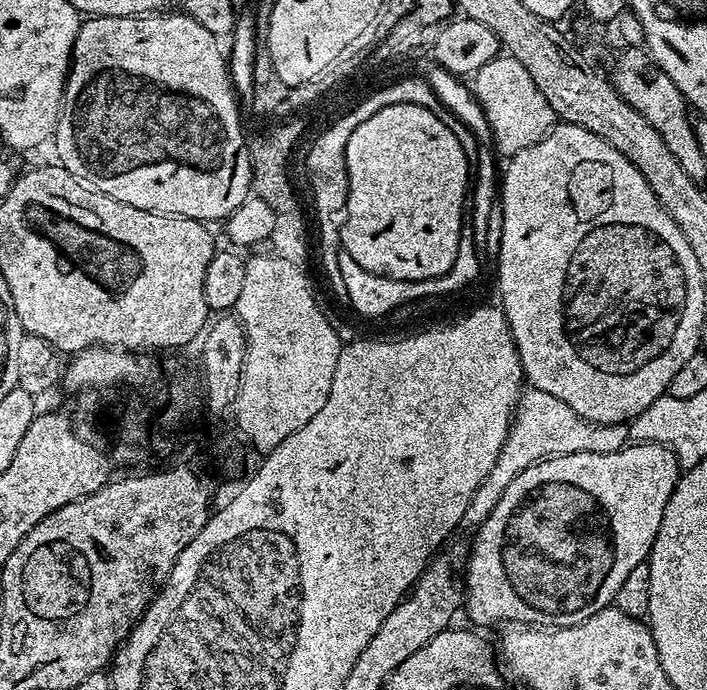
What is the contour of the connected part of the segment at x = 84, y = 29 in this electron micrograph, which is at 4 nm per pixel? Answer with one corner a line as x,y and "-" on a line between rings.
145,14
145,15
143,15
143,16
92,16
92,17
91,17
91,18
88,18
88,19
85,19
85,20
84,20
84,21
83,21
83,23
81,23
81,26
80,26
80,29
79,29
79,30
78,30
78,34
77,34
77,35
76,35
76,41
75,41
75,42
74,42
74,46
73,46
73,47
72,47
72,62
71,62
71,65
70,65
70,67
69,67
69,70
68,70
68,83
67,83
67,85
66,85
66,96
67,96
67,99
68,99
68,100
69,100
69,101
70,101
70,104
71,104
71,100
72,100
72,116
68,116
68,115
65,115
65,116
64,116
64,117
63,117
63,118
61,118
61,120
60,120
60,121
59,121
59,122
58,122
58,123
56,123
56,130
55,130
55,133
54,133
54,145
55,145
55,144
56,144
56,156
57,156
57,158
58,158
58,159
60,159
60,160
57,160
57,161
58,161
58,164
59,164
59,167
62,167
62,168
64,168
64,169
66,169
66,170
67,170
67,171
68,171
68,173
70,173
70,174
71,174
71,176
76,176
76,177
77,177
77,178
78,178
78,179
79,179
79,180
82,180
82,181
84,181
84,183
85,183
85,184
87,184
87,185
89,185
89,186
91,186
91,187
93,187
93,188
95,188
95,189
96,189
96,191
97,191
97,192
104,192
104,193
105,193
105,194
106,194
106,195
107,195
107,196
109,196
109,197
110,197
110,198
114,198
114,199
115,199
115,200
117,200
117,201
118,201
118,202
126,202
126,206
134,206
134,207
135,207
135,208
137,208
137,209
138,209
138,210
146,210
146,211
147,211
147,212
164,212
164,213
166,213
166,214
167,214
167,215
168,215
168,216
185,216
185,217
186,217
186,218
190,218
190,219
191,219
191,220
198,220
198,221
201,221
201,222
213,222
213,221
212,221
212,220
220,220
220,222
224,222
224,221
227,221
227,218
228,218
228,216
229,216
229,215
230,215
230,213
232,213
232,212
233,212
233,211
234,211
234,210
238,210
238,206
242,206
242,202
243,202
243,201
244,201
244,199
245,199
245,198
247,198
247,196
248,196
248,195
250,195
250,193
251,193
251,192
252,192
252,157
251,157
251,155
250,155
250,148
249,148
249,145
248,145
248,144
247,144
247,143
246,143
246,136
245,136
245,140
244,140
244,128
243,128
243,126
242,126
242,125
240,125
240,108
239,108
239,106
238,106
238,105
236,105
236,92
235,92
235,90
234,90
234,89
232,89
232,80
231,80
231,78
230,78
230,77
228,77
228,64
227,64
227,63
228,63
228,62
229,62
229,61
228,61
228,60
227,60
227,59
226,59
226,57
225,57
225,56
223,56
223,55
222,55
222,54
218,54
218,47
217,47
217,43
216,43
216,42
215,42
215,37
214,37
214,36
212,36
212,35
211,35
211,34
210,34
210,30
206,30
206,26
202,26
202,25
201,25
201,24
199,24
199,23
198,23
198,22
194,22
194,18
190,18
190,17
189,17
189,16
187,16
187,15
186,15
186,14
179,14
179,15
180,15
180,16
164,16
164,15
168,15
168,14

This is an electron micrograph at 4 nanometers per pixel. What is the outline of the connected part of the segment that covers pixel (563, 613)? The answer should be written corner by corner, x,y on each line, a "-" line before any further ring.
629,443
619,452
610,454
566,454
565,456
549,456
531,464
510,486
506,486
506,494
498,498
498,506
490,510
487,518
475,529
476,537
472,540
472,549
466,552
466,567
462,573
466,589
466,612
476,624
504,624
500,626
543,626
546,628
565,628
578,622
586,622
598,610
609,607
615,601
622,582
634,570
634,566
645,563
652,554
654,538
658,538
658,526
662,526
662,513
666,511
666,502
670,502
670,494
674,494
674,486
682,475
680,463
669,448
660,444

